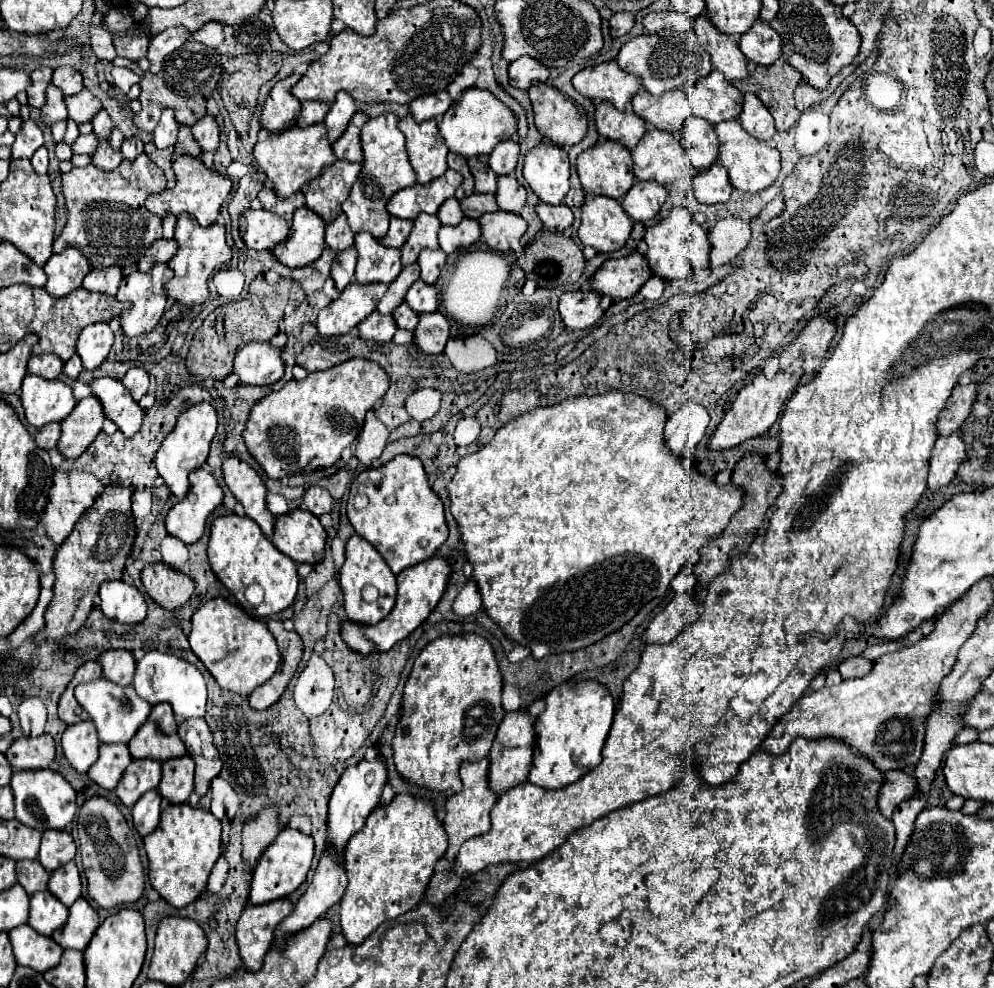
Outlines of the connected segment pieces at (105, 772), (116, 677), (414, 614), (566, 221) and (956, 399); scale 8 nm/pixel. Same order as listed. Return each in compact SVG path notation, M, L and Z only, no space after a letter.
M102 744L100 746L100 758L88 770L88 776L90 776L90 780L94 780L104 790L114 790L130 762L132 762L132 756L128 752L128 746Z
M106 650L98 658L98 662L102 664L102 672L104 672L106 680L120 684L120 686L132 684L134 666L136 666L132 652L128 652L128 650Z
M432 556L426 562L420 562L408 570L402 570L396 578L398 578L398 598L396 604L392 608L392 612L382 618L378 624L356 624L356 622L342 622L342 638L344 642L360 652L360 654L374 654L374 652L388 652L396 642L404 640L408 634L412 634L426 618L428 614L434 610L434 606L438 604L438 600L442 598L446 584L448 584L448 576L450 576L450 566L444 558L440 556Z
M540 202L536 206L536 212L544 224L546 230L550 232L564 232L570 224L572 224L572 210L564 204L558 204L558 206L552 206L552 204L544 204Z
M966 384L966 386L956 386L940 412L938 418L938 436L952 434L960 428L960 424L970 416L972 404L976 400L976 386L978 384Z

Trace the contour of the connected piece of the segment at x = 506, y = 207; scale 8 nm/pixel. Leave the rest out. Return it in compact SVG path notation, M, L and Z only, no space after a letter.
M512 174L498 176L496 200L498 200L500 210L518 214L522 210L522 206L526 204L526 190L524 190L524 186L520 186L520 182Z

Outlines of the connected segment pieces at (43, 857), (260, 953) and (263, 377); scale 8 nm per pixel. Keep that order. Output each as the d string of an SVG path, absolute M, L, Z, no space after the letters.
M46 830L42 834L38 860L48 872L52 872L58 866L64 866L66 862L74 860L74 854L76 854L76 844L74 844L74 838L70 836L70 832Z
M282 898L262 906L246 906L236 924L236 942L240 958L250 972L262 968L264 956L272 946L276 926L292 912L292 904Z
M250 342L238 350L234 372L244 384L270 386L284 376L284 362L270 342Z

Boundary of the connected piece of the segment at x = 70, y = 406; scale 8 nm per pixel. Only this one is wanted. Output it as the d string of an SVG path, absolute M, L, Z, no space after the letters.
M30 374L22 382L20 400L28 424L36 428L50 422L62 422L76 406L76 398L68 384Z

